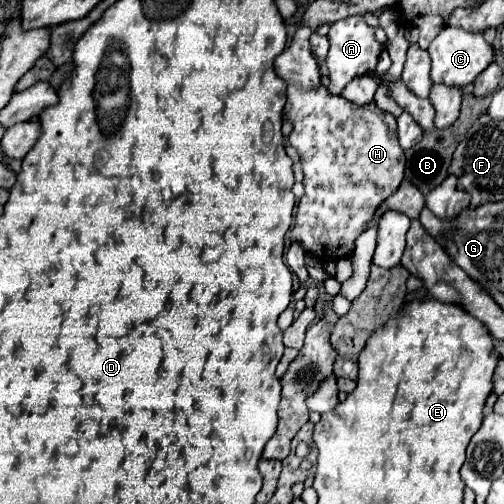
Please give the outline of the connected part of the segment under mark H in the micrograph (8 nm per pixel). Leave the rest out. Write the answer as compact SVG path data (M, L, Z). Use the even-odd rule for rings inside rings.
M300 27L292 37L292 43L276 57L276 73L288 83L288 103L284 109L284 119L294 123L288 137L290 145L300 153L304 167L304 187L306 193L298 203L296 225L290 231L290 241L300 243L306 253L314 255L320 263L330 263L342 257L350 257L354 251L354 241L360 233L368 229L378 203L390 197L404 179L404 151L396 137L396 119L390 113L380 111L374 103L364 107L354 107L340 95L330 95L320 81L320 69L310 53L310 27Z

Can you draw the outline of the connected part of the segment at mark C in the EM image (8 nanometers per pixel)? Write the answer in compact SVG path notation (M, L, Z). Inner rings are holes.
M446 27L428 47L428 53L432 57L432 71L430 79L432 83L444 83L448 87L466 87L470 85L480 71L484 71L492 59L494 51L492 47L484 41L480 33L470 33L460 27Z

